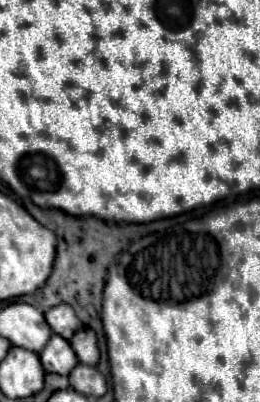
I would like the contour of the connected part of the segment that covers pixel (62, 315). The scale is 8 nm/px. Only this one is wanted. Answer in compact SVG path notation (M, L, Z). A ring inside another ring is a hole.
M59 303L59 305L55 305L55 307L51 307L47 313L45 313L45 319L47 319L47 323L51 325L51 329L57 333L57 335L61 335L61 337L65 337L65 339L71 339L71 335L79 329L79 319L77 319L77 315L75 315L75 311L73 311L73 307L71 305L67 305L67 303Z

